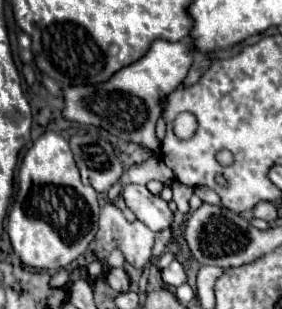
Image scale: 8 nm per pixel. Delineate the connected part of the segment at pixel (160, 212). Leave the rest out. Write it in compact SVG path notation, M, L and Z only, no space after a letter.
M126 185L122 191L126 205L134 211L138 221L148 225L152 231L160 233L174 223L174 213L170 211L168 203L156 195L152 195L146 185Z

